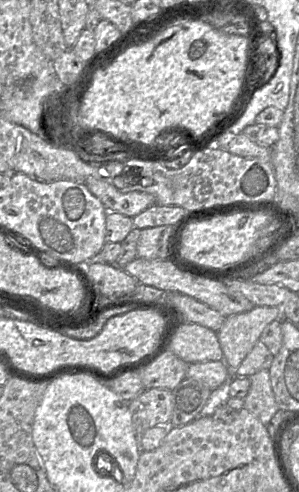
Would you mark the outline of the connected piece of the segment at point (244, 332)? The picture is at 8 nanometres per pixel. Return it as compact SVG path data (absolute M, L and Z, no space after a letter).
M255 306L252 310L225 318L217 337L223 352L223 361L235 371L260 339L264 328L274 320L283 320L281 309Z

